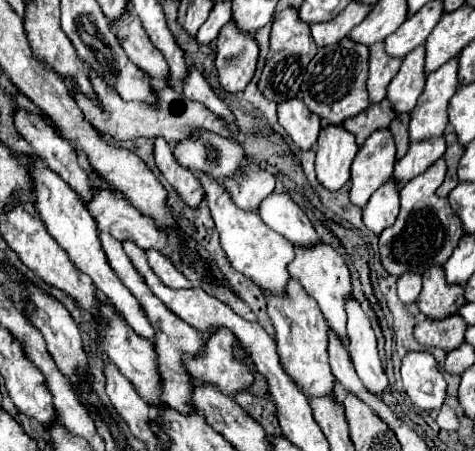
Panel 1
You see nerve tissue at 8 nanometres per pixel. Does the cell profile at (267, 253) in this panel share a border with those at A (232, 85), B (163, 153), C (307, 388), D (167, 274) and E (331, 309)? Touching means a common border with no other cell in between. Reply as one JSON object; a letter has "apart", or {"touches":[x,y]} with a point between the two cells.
{"A":"apart","B":{"touches":[201,186]},"C":{"touches":[279,296]},"D":"apart","E":{"touches":[290,262]}}

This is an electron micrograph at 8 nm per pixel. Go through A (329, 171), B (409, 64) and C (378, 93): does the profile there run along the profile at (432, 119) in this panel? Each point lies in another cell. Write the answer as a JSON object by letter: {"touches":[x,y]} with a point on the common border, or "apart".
{"A":"apart","B":{"touches":[420,94]},"C":"apart"}

